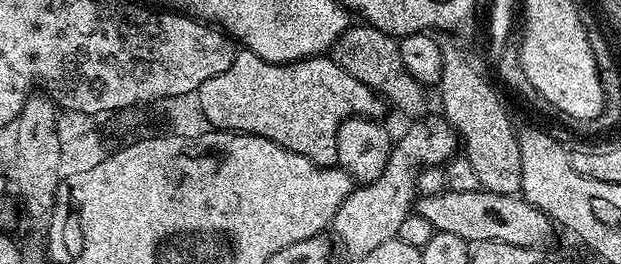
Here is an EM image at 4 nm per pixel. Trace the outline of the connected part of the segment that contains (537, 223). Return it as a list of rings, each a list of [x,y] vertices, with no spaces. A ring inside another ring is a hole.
[[[444,190],[430,196],[418,195],[415,212],[416,215],[427,218],[427,222],[431,222],[434,232],[455,234],[455,238],[463,238],[473,244],[490,240],[511,242],[511,246],[537,248],[548,238],[551,227],[549,216],[543,214],[543,210],[539,210],[534,204],[528,204],[524,198],[484,190]]]

